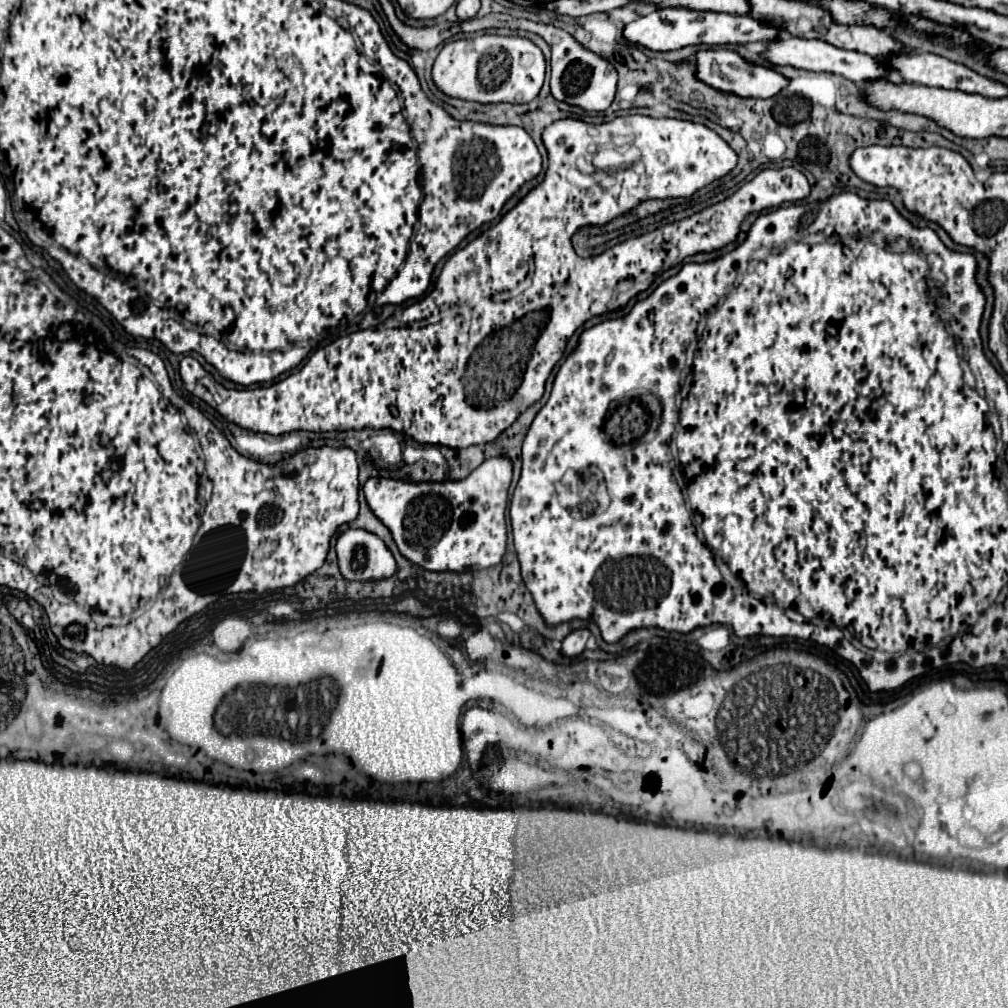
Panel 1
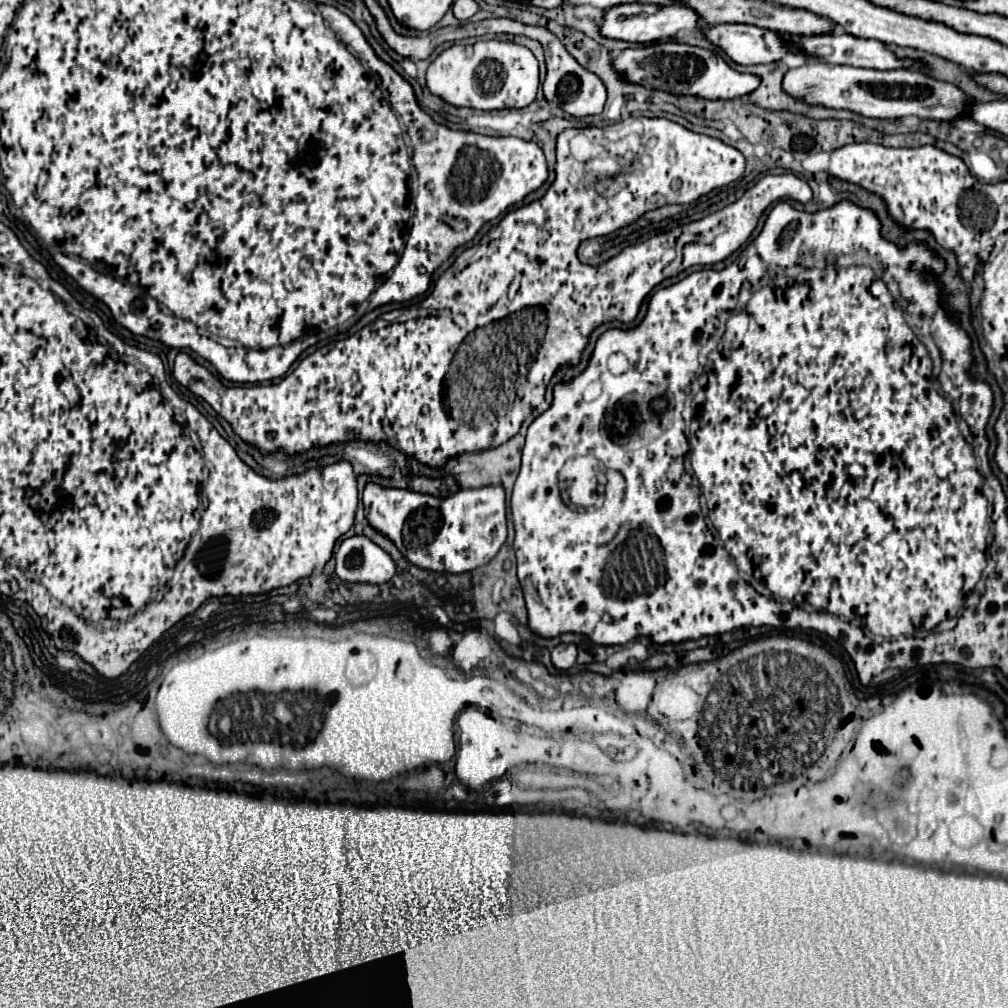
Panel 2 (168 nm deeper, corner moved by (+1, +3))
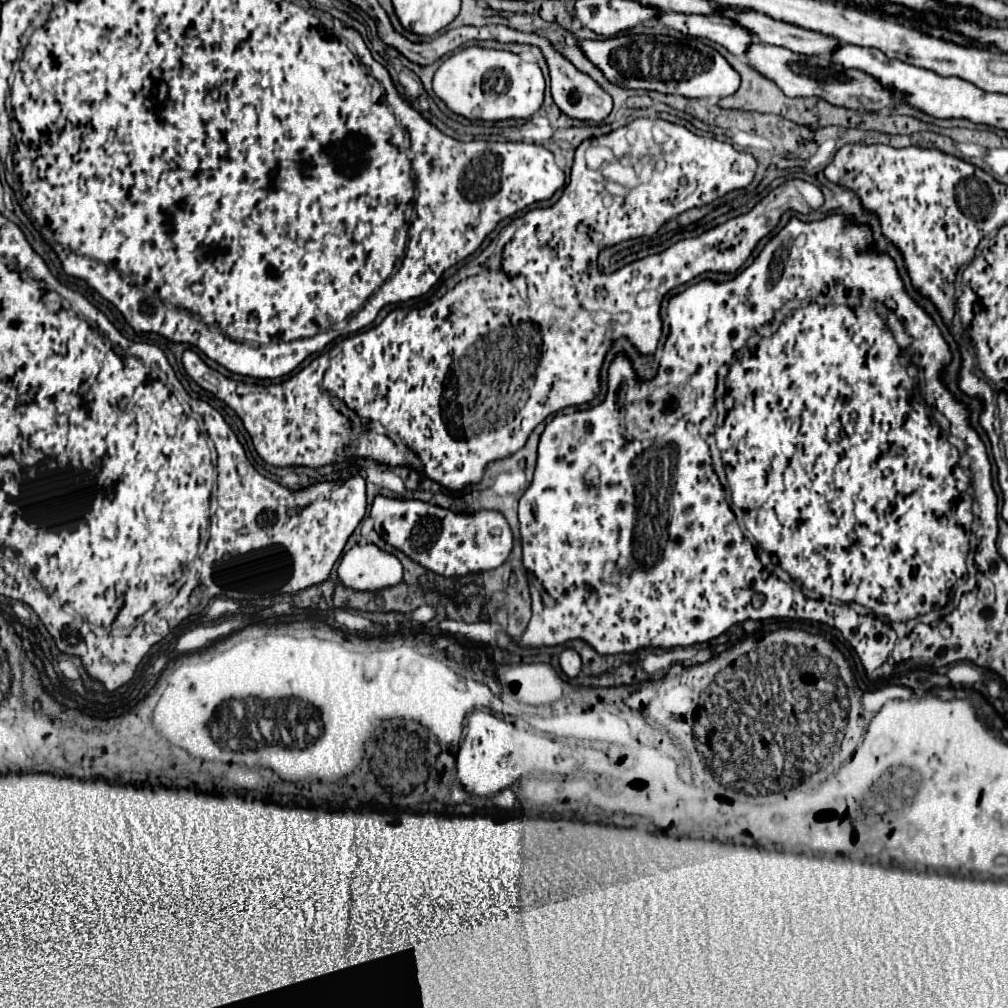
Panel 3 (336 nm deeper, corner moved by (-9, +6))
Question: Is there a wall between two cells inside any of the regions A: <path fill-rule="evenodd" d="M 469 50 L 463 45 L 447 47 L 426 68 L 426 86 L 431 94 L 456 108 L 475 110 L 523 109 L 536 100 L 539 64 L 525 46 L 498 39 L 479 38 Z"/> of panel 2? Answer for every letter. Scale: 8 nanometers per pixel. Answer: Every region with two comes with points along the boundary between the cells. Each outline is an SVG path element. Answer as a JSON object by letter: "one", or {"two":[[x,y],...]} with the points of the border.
{"A":"one"}

